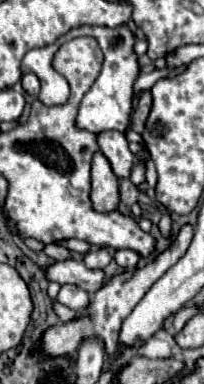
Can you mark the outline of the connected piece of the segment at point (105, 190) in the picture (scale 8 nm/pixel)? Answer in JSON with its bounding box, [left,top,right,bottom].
[91,151,119,213]

